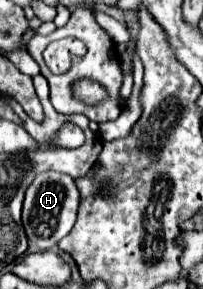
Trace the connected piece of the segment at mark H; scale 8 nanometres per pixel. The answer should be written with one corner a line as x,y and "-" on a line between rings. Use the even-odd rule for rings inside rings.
59,171
39,173
35,181
29,185
23,201
23,227
29,241
37,245
41,251
55,247
73,229
77,207
79,207
79,189
69,175

